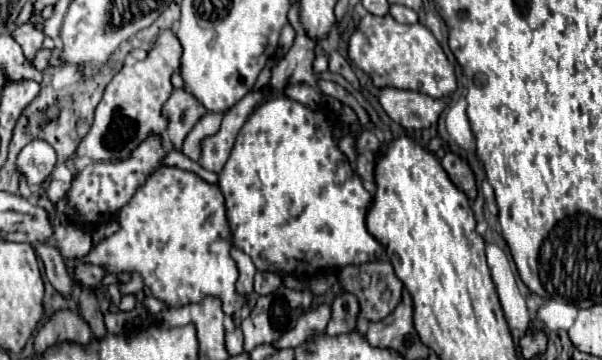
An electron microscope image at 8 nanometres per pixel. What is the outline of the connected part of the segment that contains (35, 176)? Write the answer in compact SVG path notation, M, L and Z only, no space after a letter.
M30 142L20 154L18 154L18 170L22 176L26 174L30 186L40 186L56 166L56 150L48 146L48 142Z

